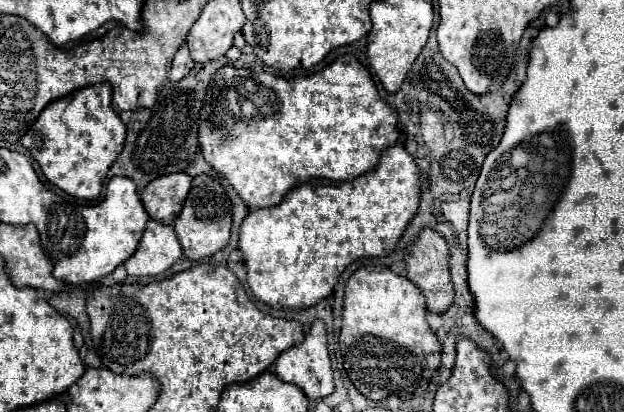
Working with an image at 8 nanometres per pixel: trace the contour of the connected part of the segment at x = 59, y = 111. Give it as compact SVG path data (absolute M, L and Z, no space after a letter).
M97 83L49 103L33 123L33 129L25 133L21 145L61 191L77 199L97 199L111 163L123 151L125 131L125 123L111 109L111 85Z

